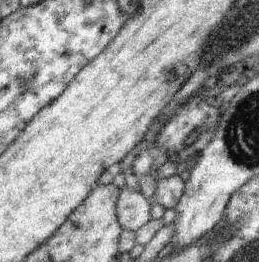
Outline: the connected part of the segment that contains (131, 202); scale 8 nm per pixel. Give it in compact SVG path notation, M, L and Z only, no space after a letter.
M123 187L116 204L116 215L123 230L137 232L151 220L152 202L146 199L139 191L132 191Z

